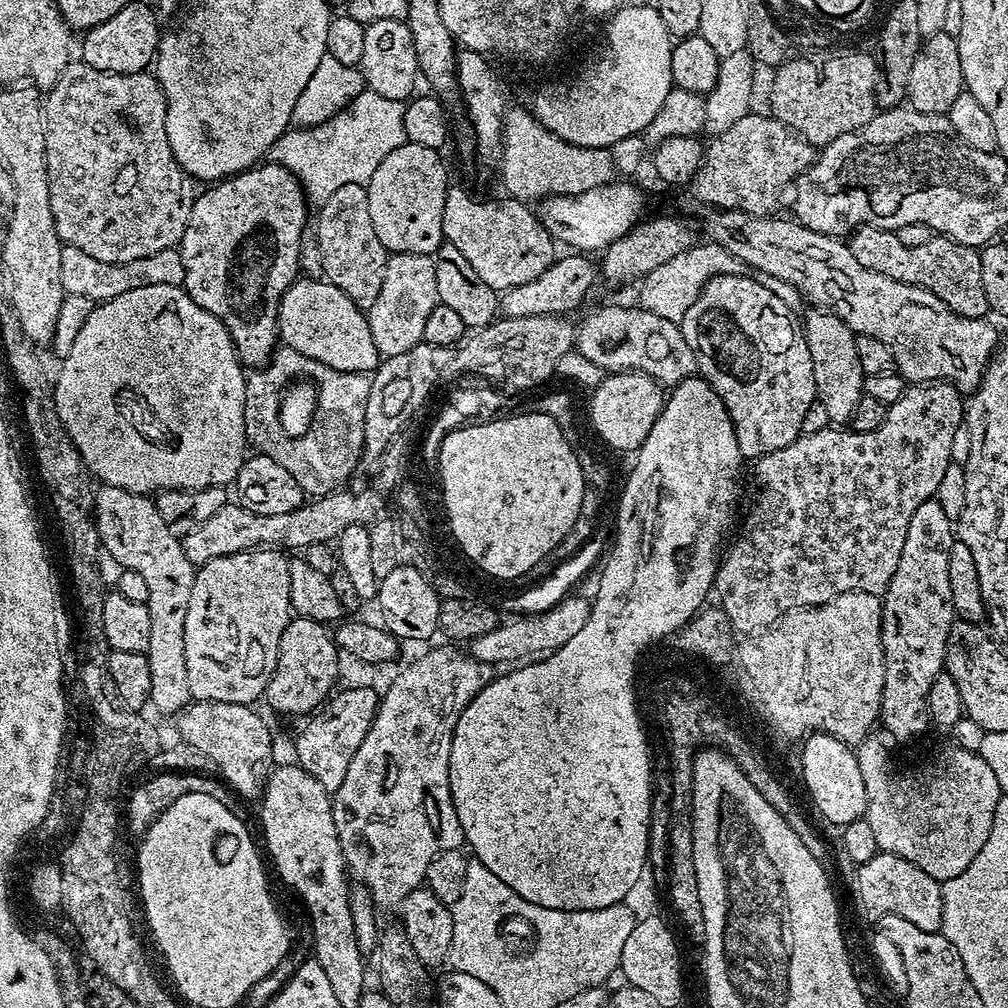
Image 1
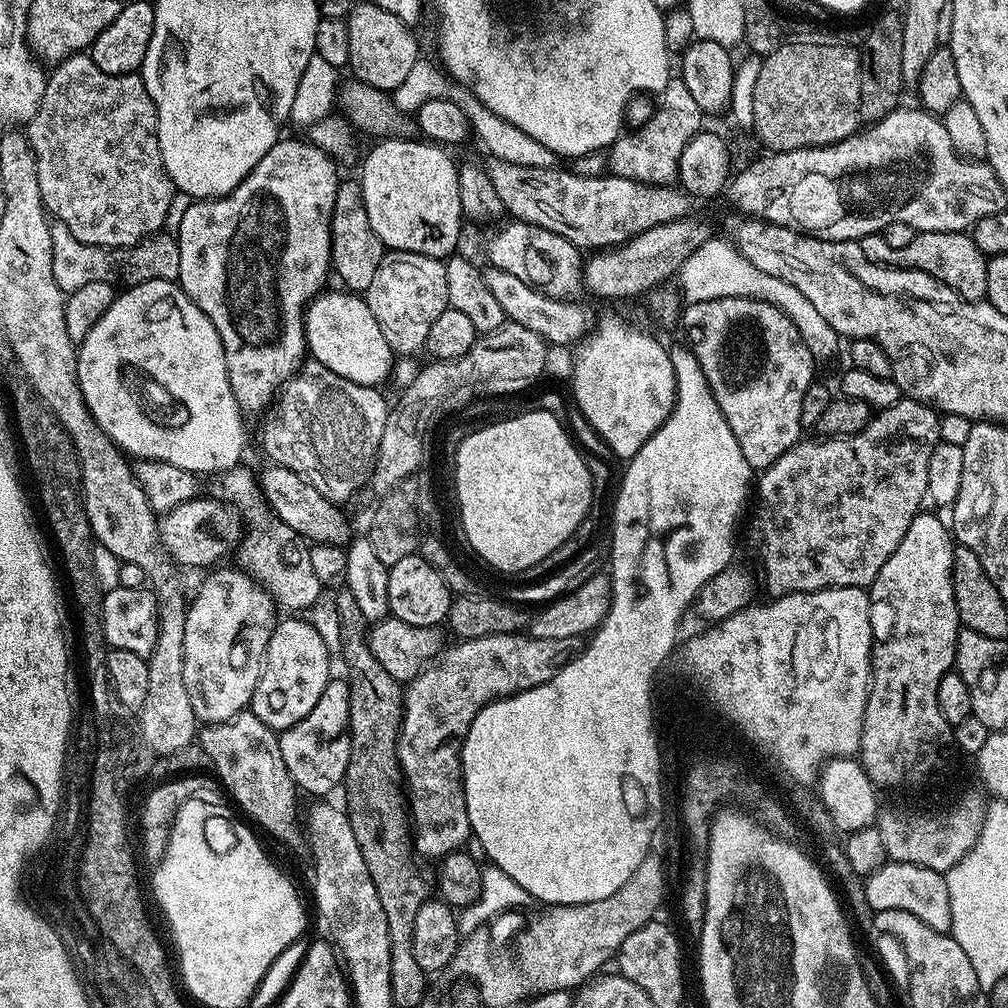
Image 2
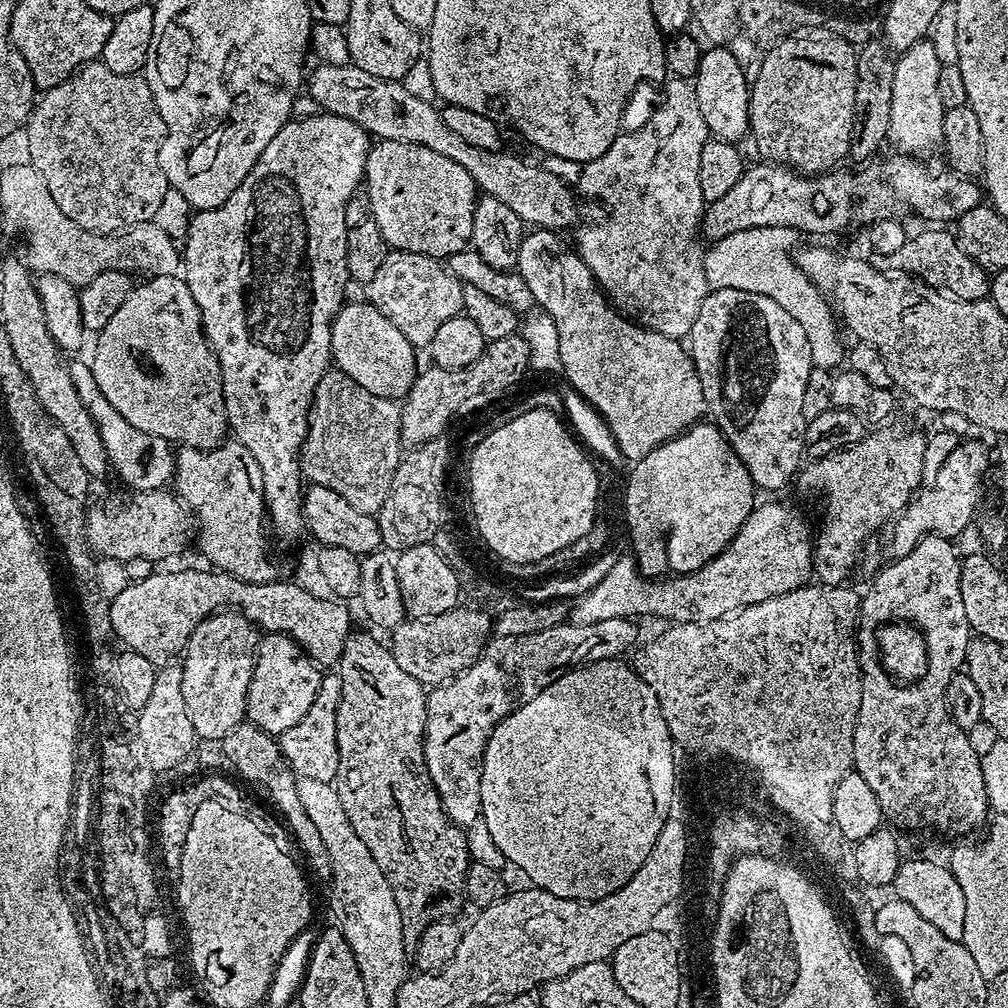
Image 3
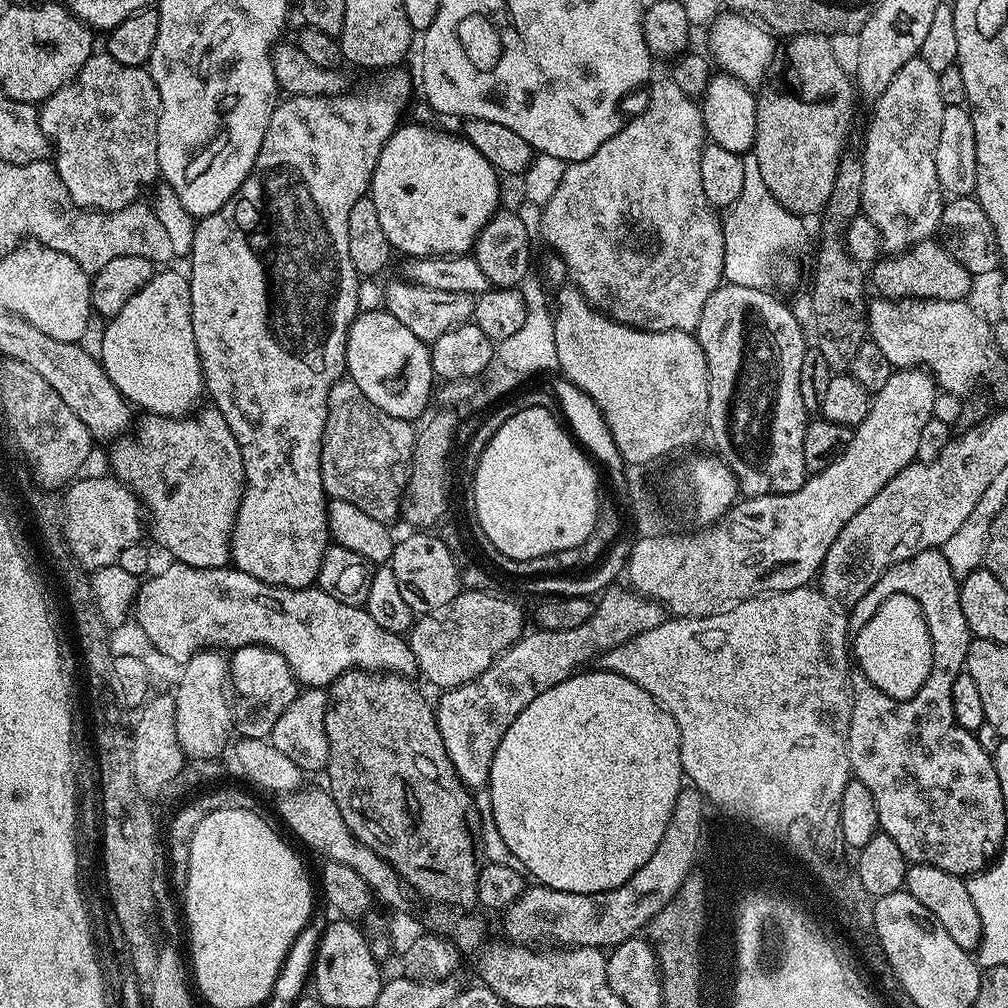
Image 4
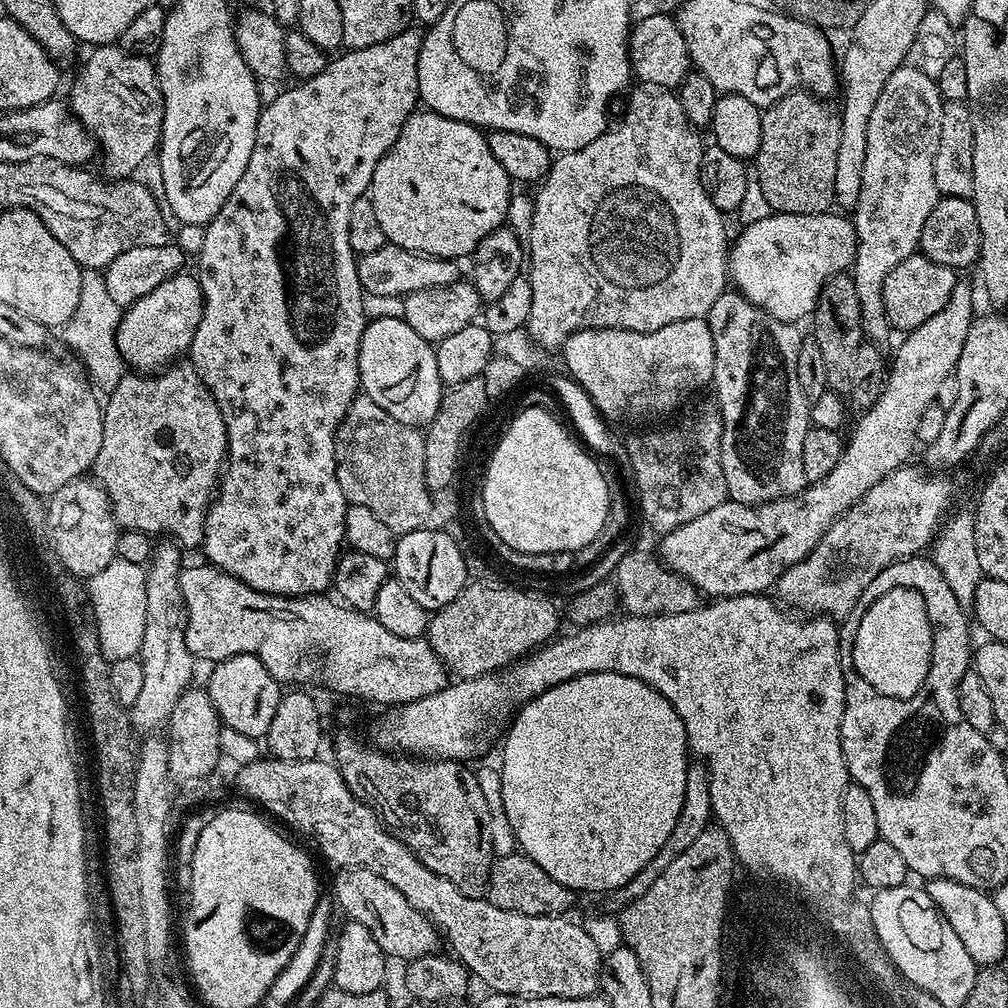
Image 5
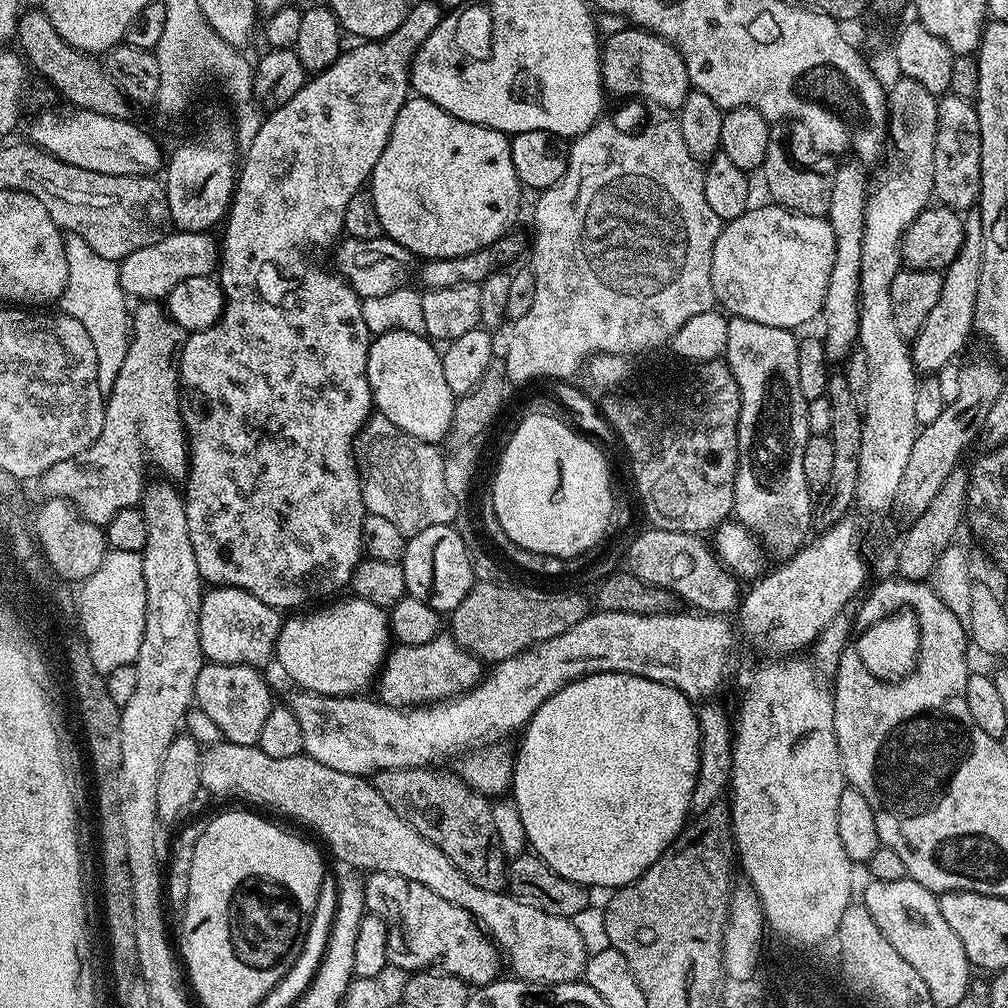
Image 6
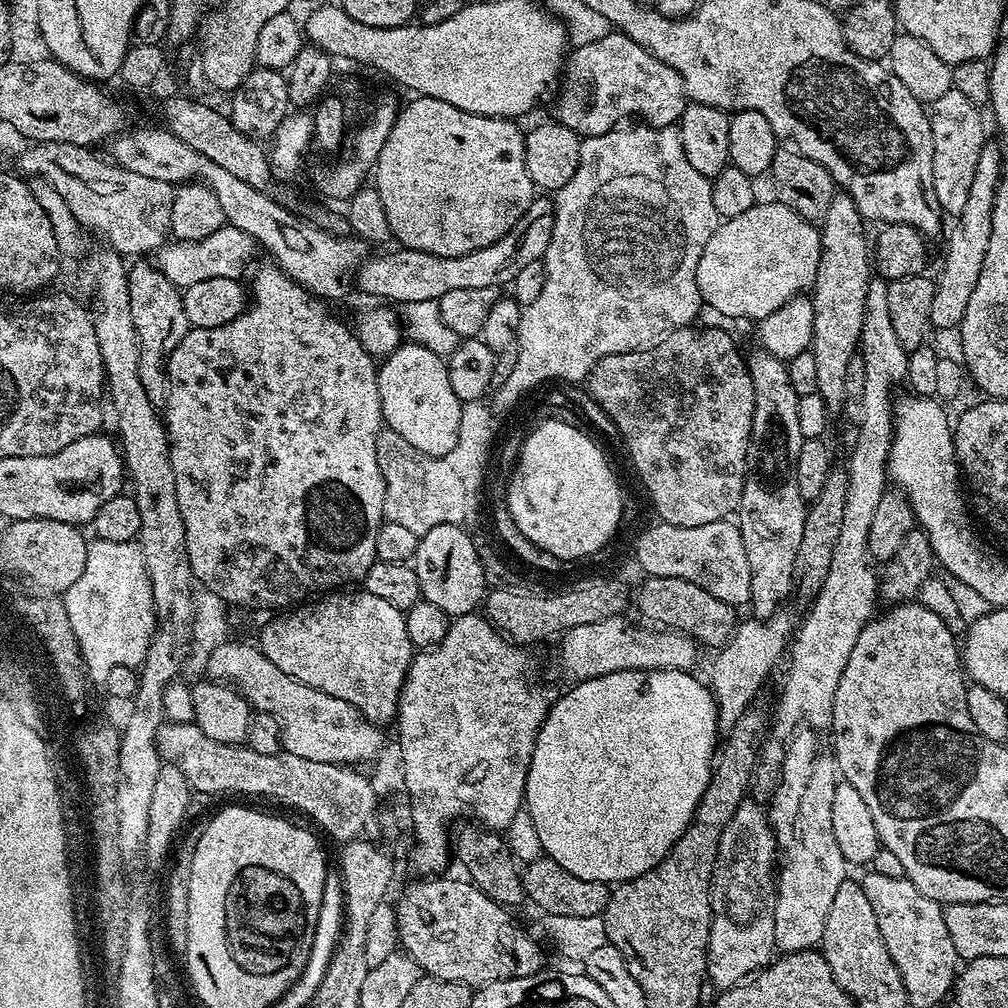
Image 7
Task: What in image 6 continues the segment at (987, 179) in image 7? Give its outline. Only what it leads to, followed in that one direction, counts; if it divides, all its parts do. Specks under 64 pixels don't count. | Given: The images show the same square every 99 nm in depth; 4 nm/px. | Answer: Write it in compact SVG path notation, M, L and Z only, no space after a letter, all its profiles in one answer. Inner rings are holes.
M972 210L964 216L964 241L962 250L954 262L950 262L942 272L942 294L934 310L922 322L922 330L911 341L912 365L920 374L935 374L942 366L953 363L956 355L964 348L968 335L973 335L974 302L978 302L978 278L982 278L982 246L984 235L980 225L979 211Z

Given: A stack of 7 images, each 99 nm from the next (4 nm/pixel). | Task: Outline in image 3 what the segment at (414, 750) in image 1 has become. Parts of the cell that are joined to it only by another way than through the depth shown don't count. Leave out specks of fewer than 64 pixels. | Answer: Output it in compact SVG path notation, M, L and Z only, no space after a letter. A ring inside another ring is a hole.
M626 616L606 618L593 624L565 622L538 630L538 634L518 634L517 636L493 635L484 645L483 652L464 672L451 680L437 684L427 693L426 724L424 730L424 770L444 803L444 813L456 824L467 826L481 819L480 779L484 750L492 732L516 708L521 708L530 698L542 694L546 686L556 683L557 673L571 670L597 660L611 660L619 657L628 647L637 643L635 619Z

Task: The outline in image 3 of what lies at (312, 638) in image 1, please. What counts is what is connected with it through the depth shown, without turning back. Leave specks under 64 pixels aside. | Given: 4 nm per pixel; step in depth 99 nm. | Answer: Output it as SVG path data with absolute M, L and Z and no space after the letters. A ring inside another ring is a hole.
M270 632L259 637L254 649L252 673L246 690L244 710L247 723L263 728L269 734L279 734L293 723L292 703L297 700L307 705L321 691L321 669L304 655L302 649L289 636Z

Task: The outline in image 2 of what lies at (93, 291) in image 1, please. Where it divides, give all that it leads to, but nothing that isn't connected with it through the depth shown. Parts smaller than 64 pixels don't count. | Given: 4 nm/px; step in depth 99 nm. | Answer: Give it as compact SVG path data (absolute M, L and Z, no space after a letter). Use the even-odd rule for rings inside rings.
M52 224L52 265L54 266L54 282L65 294L74 290L82 290L82 286L90 282L102 282L111 277L111 272L121 280L121 285L131 286L150 282L151 280L179 281L180 255L175 239L171 235L157 234L149 239L140 241L133 248L122 248L109 251L106 248L90 246L78 242L74 234L64 224Z

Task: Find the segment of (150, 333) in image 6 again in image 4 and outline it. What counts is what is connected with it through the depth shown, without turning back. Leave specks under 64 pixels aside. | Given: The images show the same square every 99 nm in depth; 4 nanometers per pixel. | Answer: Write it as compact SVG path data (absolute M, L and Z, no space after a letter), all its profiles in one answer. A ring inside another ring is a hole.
M214 406L207 407L201 407L195 413L196 420L141 415L141 420L139 417L134 424L136 448L140 452L114 453L111 471L116 479L131 488L136 495L146 513L147 523L148 520L152 523L153 538L172 555L171 559L175 563L195 568L223 568L230 560L236 511L244 496L244 467L238 442L230 426L226 426L226 418L222 418L222 414Z

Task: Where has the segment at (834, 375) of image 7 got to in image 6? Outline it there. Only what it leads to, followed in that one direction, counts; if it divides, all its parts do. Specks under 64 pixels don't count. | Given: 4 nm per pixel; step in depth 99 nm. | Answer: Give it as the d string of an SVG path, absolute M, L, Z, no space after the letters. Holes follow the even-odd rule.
M848 158L836 168L836 173L831 173L830 179L830 210L826 219L834 230L834 266L830 269L830 280L826 282L826 296L822 309L824 320L824 352L829 361L843 361L857 347L858 341L858 310L860 309L860 266L862 264L862 230L866 226L866 202L870 191L870 178L864 174L865 165L855 158Z

